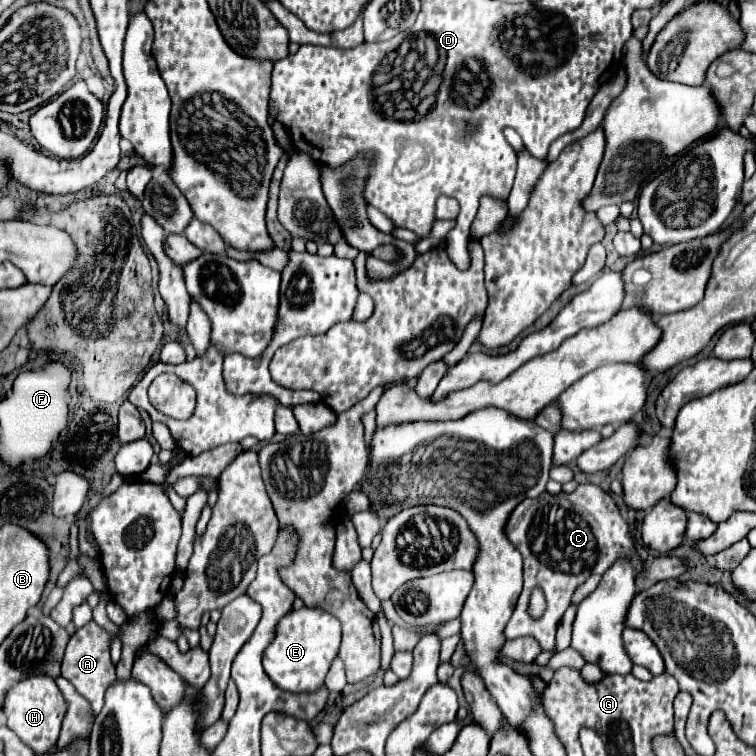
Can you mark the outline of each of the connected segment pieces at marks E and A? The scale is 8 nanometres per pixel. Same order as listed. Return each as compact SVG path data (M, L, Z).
M307 608L289 610L275 626L275 638L263 652L263 668L275 686L289 692L315 692L323 686L333 658L339 652L339 620L325 610Z
M89 622L85 624L81 630L77 630L71 638L71 642L67 644L67 650L65 650L65 656L63 656L63 662L61 662L61 676L67 678L75 690L91 704L91 710L93 714L97 716L103 708L103 698L105 698L105 690L115 682L115 666L111 662L111 640L113 636L97 626L97 622Z

